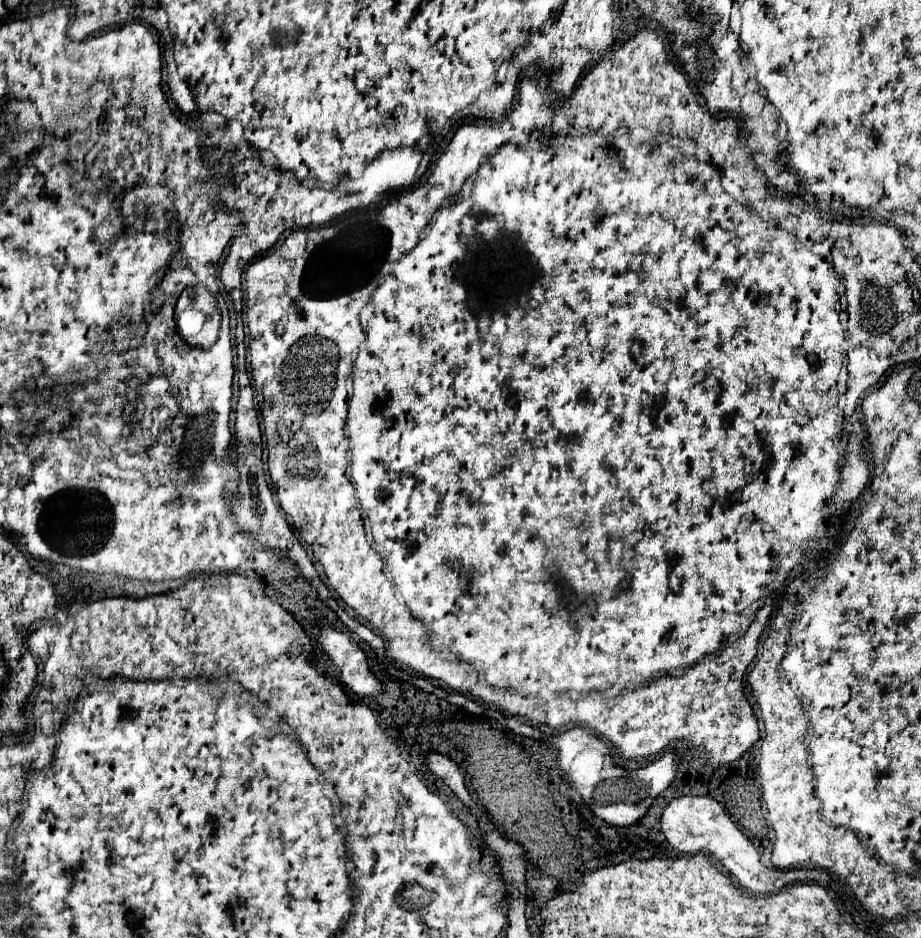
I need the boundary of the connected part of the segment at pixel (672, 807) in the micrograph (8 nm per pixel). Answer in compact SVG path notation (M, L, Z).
M685 795L685 797L673 799L663 811L661 829L667 837L667 843L679 853L715 855L723 863L723 867L739 879L741 887L745 887L751 893L773 893L783 889L783 885L777 887L777 871L781 869L769 869L761 865L759 853L753 847L753 843L727 817L727 813L723 811L723 805L711 797Z

